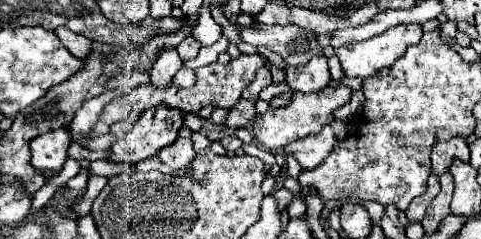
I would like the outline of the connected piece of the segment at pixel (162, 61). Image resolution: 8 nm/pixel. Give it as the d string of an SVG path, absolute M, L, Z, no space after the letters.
M165 49L165 53L159 55L159 59L155 61L155 65L151 67L149 75L151 75L151 85L155 85L157 89L167 89L173 85L173 75L181 69L183 61L179 59L177 51Z

